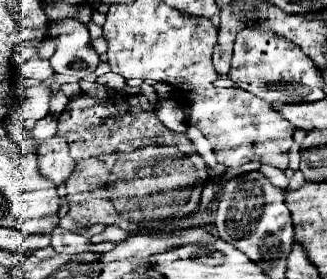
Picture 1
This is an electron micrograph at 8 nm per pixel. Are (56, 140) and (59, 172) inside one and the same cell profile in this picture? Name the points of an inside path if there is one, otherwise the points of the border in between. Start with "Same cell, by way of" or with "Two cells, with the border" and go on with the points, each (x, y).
Same cell, by way of (63, 154)

